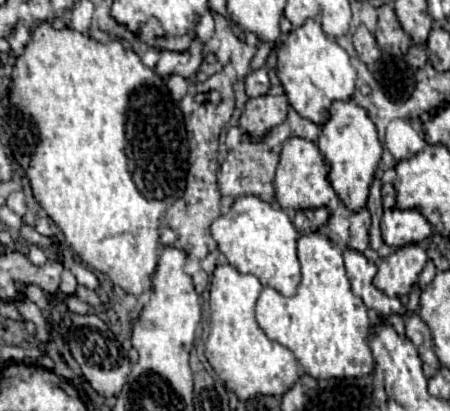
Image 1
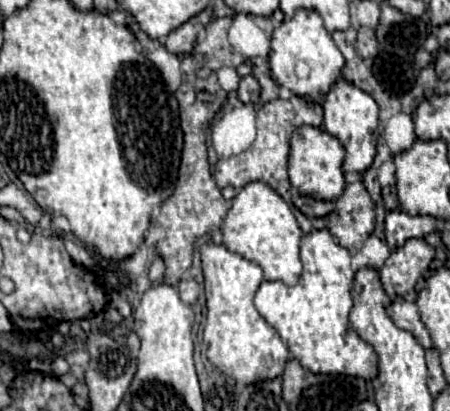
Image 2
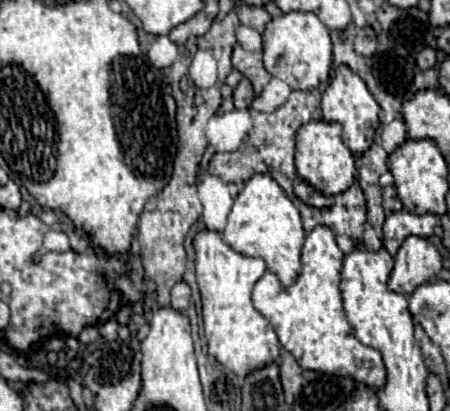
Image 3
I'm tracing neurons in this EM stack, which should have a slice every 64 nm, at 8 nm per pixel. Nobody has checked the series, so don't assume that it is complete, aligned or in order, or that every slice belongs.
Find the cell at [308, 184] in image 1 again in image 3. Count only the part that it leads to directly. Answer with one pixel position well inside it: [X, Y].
[322, 159]

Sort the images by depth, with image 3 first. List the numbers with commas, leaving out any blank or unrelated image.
3, 2, 1

